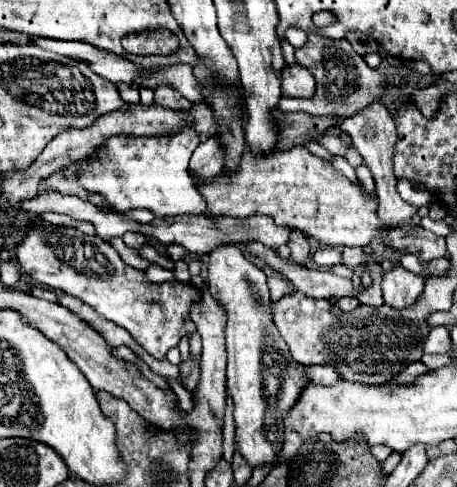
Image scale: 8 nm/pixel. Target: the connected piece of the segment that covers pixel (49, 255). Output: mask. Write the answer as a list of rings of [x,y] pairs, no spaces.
[[[36,218],[36,224],[16,248],[16,254],[28,278],[92,306],[106,320],[126,328],[158,360],[164,360],[170,348],[178,346],[184,336],[192,336],[196,330],[190,320],[190,304],[202,298],[198,288],[176,278],[162,284],[150,282],[144,272],[124,264],[118,252],[98,236],[84,236],[76,228],[52,226]]]

